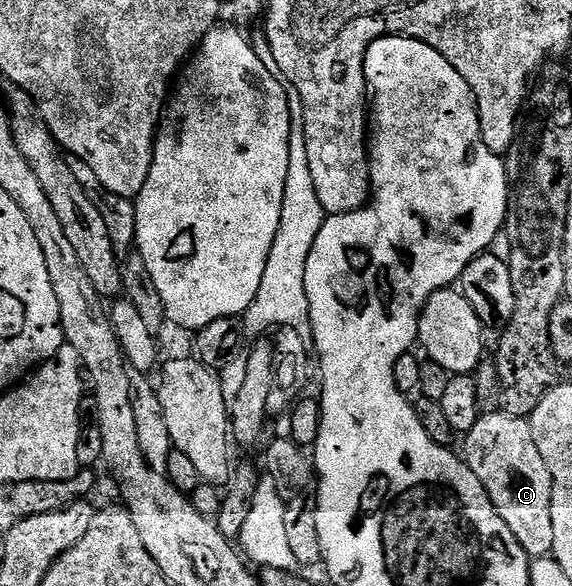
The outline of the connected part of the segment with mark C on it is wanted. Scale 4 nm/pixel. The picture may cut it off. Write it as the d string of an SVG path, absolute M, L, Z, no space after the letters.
M500 409L482 414L464 436L465 463L479 477L494 509L507 521L507 529L515 533L515 541L523 545L530 557L545 557L553 550L555 528L551 525L551 473L543 453L535 445L528 419L511 417Z

